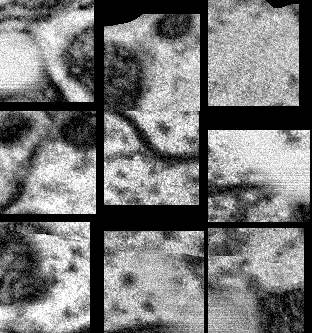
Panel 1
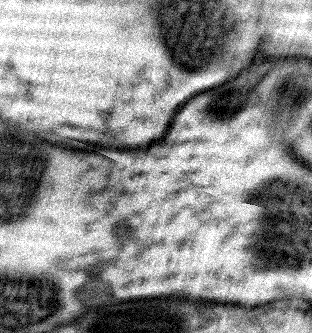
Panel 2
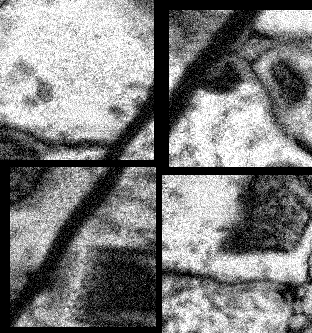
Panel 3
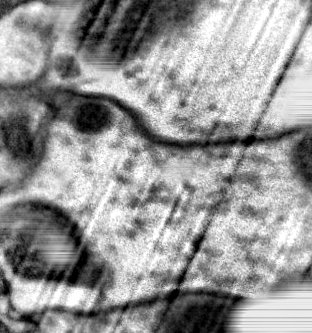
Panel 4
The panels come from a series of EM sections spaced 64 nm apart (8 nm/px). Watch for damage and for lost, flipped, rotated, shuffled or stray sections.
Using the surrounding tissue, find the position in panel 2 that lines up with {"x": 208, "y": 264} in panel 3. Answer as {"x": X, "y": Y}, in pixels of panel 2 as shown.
{"x": 231, "y": 291}

